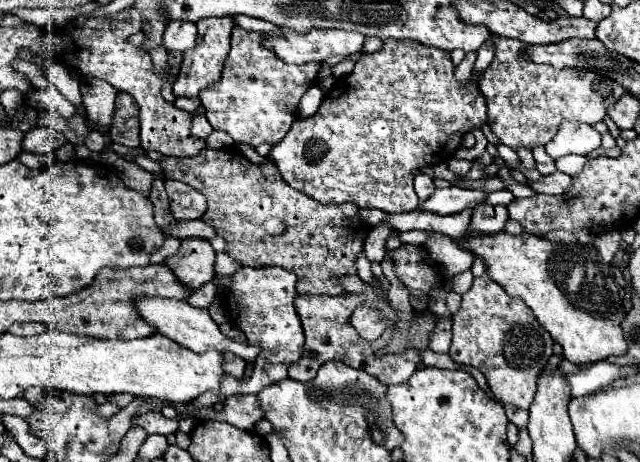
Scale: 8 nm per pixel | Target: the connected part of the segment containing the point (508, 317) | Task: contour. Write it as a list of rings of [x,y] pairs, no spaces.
[[[482,275],[462,295],[460,311],[452,317],[452,323],[454,337],[448,353],[452,361],[482,371],[496,403],[528,409],[536,393],[536,379],[548,363],[554,343],[532,311],[520,299],[506,295],[488,275]]]

